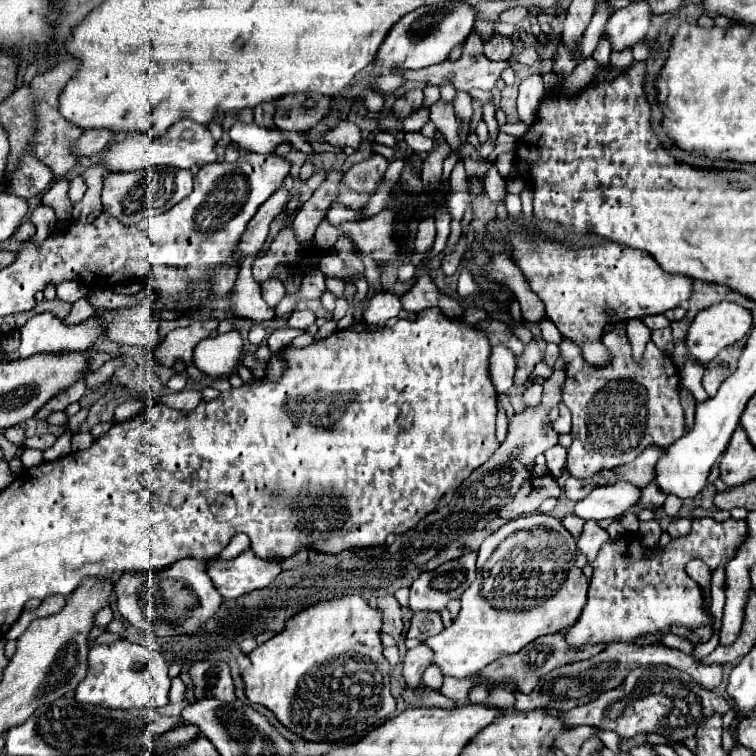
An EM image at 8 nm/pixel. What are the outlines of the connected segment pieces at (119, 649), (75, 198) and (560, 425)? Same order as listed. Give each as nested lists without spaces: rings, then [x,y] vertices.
[[[116,640],[110,646],[92,646],[88,654],[88,674],[76,686],[74,698],[84,704],[106,708],[152,708],[158,710],[168,704],[170,676],[168,664],[160,652],[152,652],[128,640]]]
[[[80,174],[80,176],[74,176],[74,178],[70,180],[70,190],[68,190],[70,202],[80,202],[82,196],[86,194],[86,190],[88,190],[88,184],[86,184],[84,176],[82,176],[82,174]]]
[[[562,404],[560,406],[560,416],[558,420],[554,420],[554,430],[558,434],[564,434],[564,432],[570,432],[570,410]]]

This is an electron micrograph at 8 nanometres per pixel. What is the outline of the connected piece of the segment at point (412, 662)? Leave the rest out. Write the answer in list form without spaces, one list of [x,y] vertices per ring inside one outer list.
[[[420,644],[420,646],[406,652],[402,676],[408,686],[416,688],[422,682],[422,674],[430,666],[430,658],[432,658],[432,650],[426,644]]]

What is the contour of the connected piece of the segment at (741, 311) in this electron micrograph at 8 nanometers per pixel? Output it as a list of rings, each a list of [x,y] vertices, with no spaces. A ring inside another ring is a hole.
[[[720,302],[720,304],[714,304],[702,312],[698,312],[698,316],[694,318],[688,334],[686,334],[686,344],[688,344],[688,356],[694,358],[696,362],[700,364],[708,364],[722,348],[742,340],[752,328],[752,314],[750,310],[746,310],[744,306],[736,304],[736,302]]]

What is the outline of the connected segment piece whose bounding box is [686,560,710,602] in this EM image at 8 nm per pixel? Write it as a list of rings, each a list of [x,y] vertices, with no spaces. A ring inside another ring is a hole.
[[[692,560],[686,564],[686,572],[704,588],[706,602],[710,602],[710,572],[708,572],[706,564],[702,564],[700,560]]]

